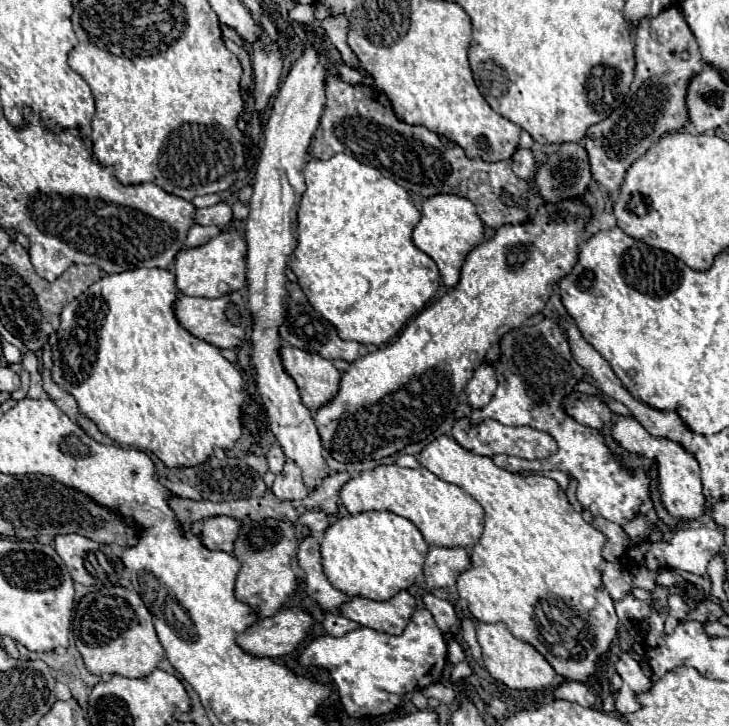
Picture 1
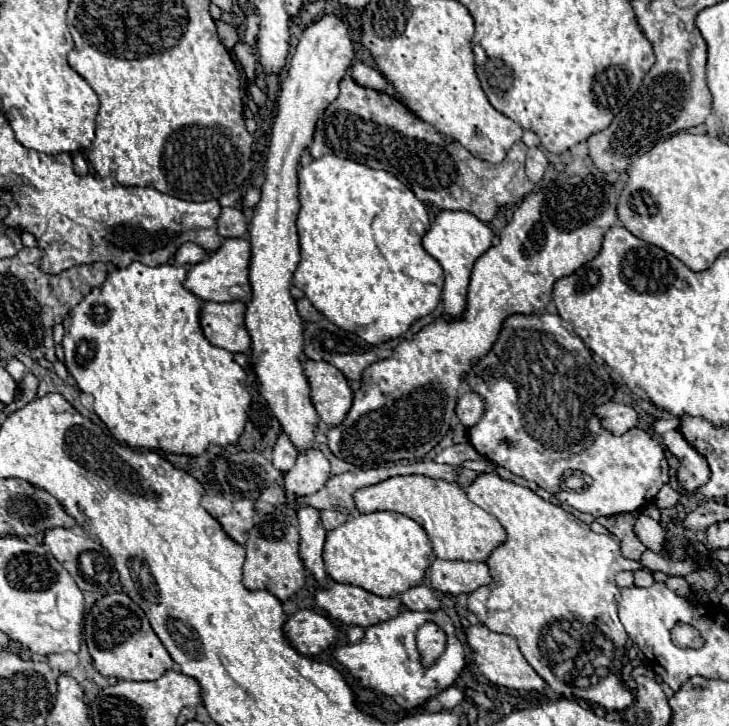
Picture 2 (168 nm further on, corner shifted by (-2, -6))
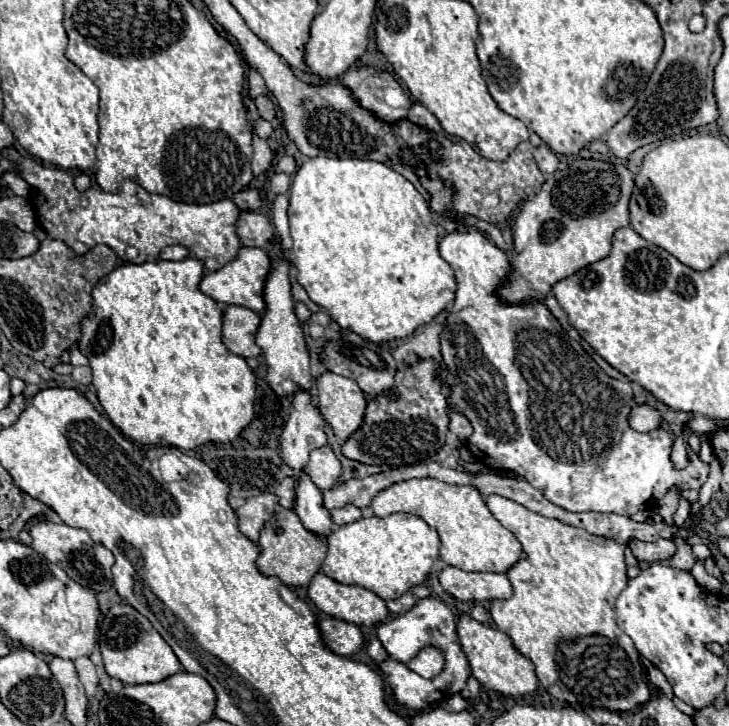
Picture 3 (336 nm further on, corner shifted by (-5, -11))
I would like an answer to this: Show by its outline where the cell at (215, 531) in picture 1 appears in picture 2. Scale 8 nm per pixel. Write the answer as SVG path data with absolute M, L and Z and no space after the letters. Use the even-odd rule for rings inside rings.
M239 499L233 503L233 511L227 515L219 517L219 523L223 525L223 529L227 531L227 535L231 539L235 539L237 543L245 545L247 541L247 533L253 527L253 517L255 517L257 509L255 503L249 499Z

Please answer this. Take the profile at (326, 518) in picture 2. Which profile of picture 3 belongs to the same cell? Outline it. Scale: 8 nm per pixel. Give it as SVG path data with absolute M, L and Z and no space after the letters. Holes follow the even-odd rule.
M352 504L346 506L346 508L338 508L338 510L330 510L332 514L332 520L336 526L344 526L344 524L350 524L350 522L356 522L362 518L362 512L360 508L354 508Z

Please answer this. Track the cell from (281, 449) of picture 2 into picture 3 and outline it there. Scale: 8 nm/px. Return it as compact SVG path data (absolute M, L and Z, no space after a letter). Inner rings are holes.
M298 392L292 398L290 418L280 436L282 460L294 472L300 472L306 466L308 454L312 450L322 448L326 444L324 420L310 402L312 398L308 392Z

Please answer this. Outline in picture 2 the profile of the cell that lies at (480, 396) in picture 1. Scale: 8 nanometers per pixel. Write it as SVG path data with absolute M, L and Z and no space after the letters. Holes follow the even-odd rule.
M465 391L465 393L459 397L457 407L455 407L455 413L457 413L459 421L461 421L465 427L473 427L473 425L481 419L483 411L485 411L483 399L481 399L477 393L473 393L473 391L471 391L471 393Z

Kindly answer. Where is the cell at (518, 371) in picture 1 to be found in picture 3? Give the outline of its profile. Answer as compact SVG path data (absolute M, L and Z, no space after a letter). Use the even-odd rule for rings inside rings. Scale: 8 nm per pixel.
M460 228L440 238L438 252L450 264L456 278L456 298L440 336L442 362L448 370L446 382L452 392L450 408L470 418L474 434L466 440L466 446L478 462L484 462L488 468L520 474L552 504L568 512L592 510L634 516L638 510L650 508L652 500L660 500L670 486L678 486L680 490L702 488L708 478L708 464L700 462L694 454L684 470L676 470L670 462L674 438L668 430L656 428L640 434L628 426L626 418L632 404L630 382L612 380L578 342L562 332L558 320L542 302L506 306L494 296L494 290L510 274L508 256L502 248L476 228Z

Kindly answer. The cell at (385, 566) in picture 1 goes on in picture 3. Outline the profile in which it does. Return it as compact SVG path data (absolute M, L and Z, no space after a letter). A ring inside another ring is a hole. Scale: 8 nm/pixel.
M390 514L386 518L378 518L378 516L360 518L352 524L338 526L328 536L328 552L322 570L326 576L330 576L340 584L356 584L378 594L382 600L394 600L404 592L408 592L412 586L418 586L428 578L434 562L438 560L438 548L440 548L440 540L436 530L432 530L422 518L414 514Z

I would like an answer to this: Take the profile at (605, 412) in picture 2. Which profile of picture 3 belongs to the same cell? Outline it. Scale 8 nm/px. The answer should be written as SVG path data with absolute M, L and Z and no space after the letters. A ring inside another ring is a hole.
M642 404L642 406L634 406L634 408L630 410L628 424L630 424L630 428L634 428L636 432L650 432L650 430L658 428L658 426L662 424L662 420L660 420L658 410Z

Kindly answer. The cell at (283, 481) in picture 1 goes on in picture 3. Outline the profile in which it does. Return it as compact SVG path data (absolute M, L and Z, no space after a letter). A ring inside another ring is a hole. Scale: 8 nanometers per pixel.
M322 446L310 452L310 460L304 466L304 470L322 492L330 490L338 482L338 476L342 474L342 466L330 446Z

